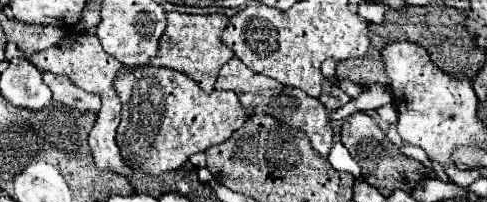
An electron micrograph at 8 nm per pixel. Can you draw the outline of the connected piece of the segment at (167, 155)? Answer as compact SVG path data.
M137 67L115 83L115 91L123 105L117 129L121 155L133 171L145 171L149 175L179 169L191 155L225 143L249 121L249 115L245 115L233 91L215 89L205 93L193 79L175 69Z

